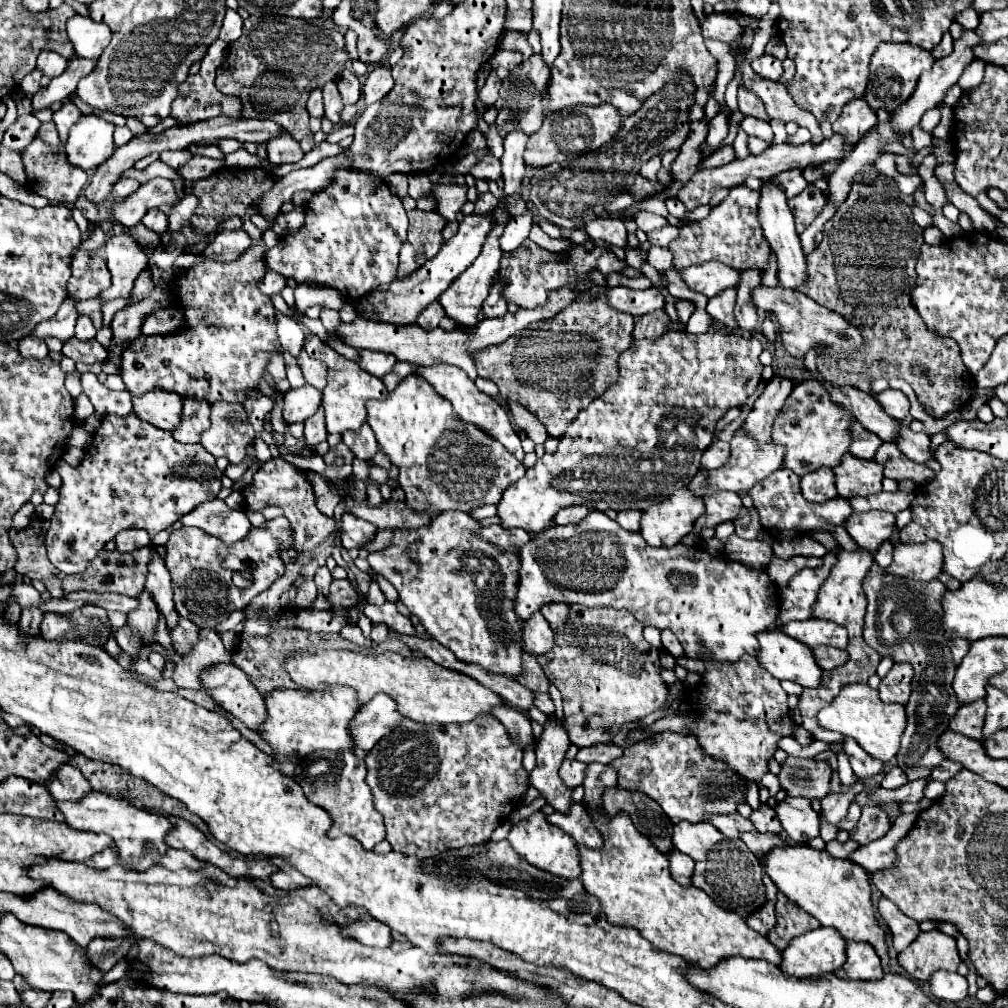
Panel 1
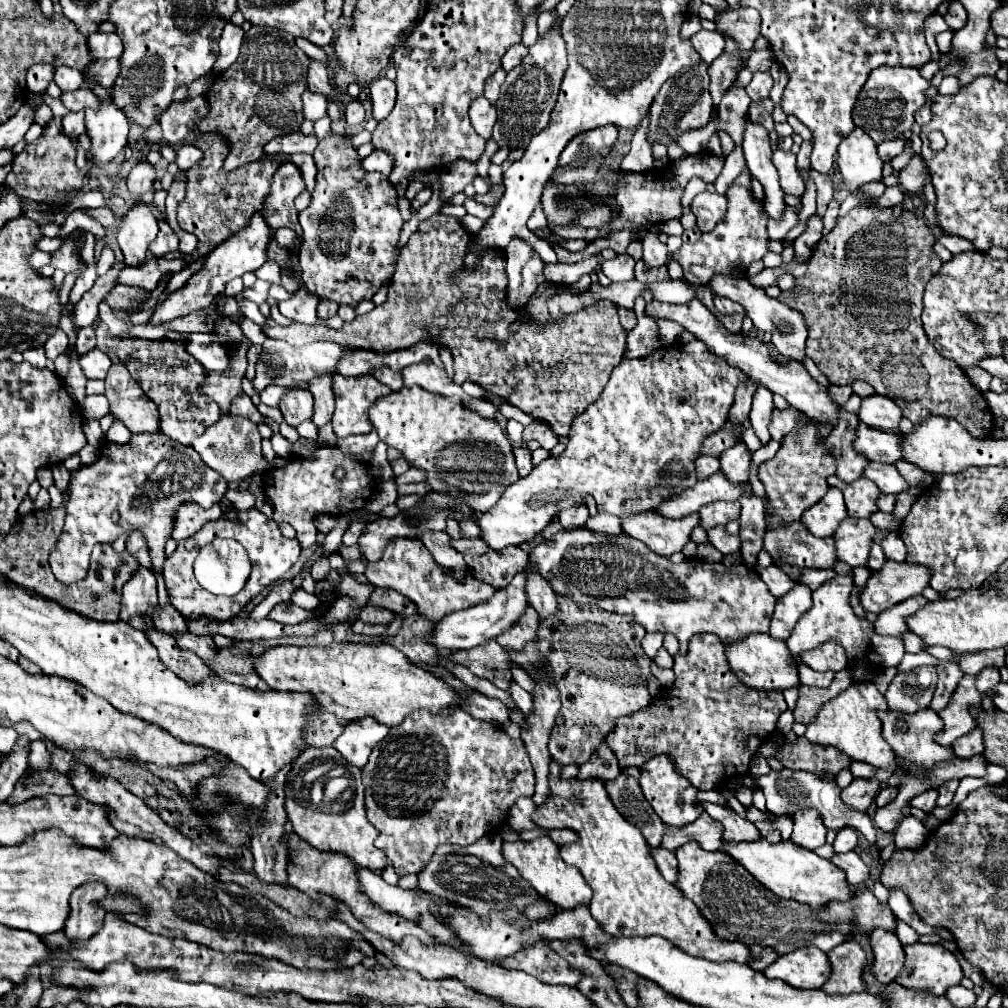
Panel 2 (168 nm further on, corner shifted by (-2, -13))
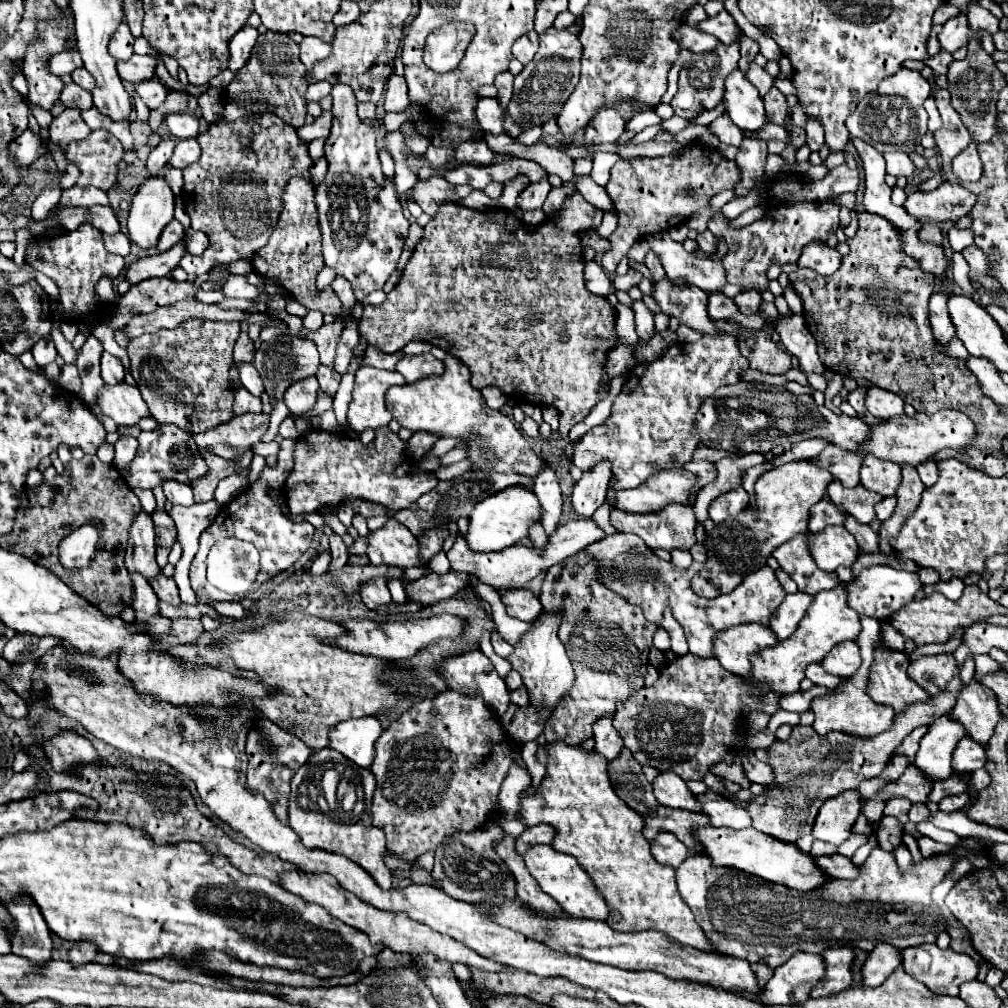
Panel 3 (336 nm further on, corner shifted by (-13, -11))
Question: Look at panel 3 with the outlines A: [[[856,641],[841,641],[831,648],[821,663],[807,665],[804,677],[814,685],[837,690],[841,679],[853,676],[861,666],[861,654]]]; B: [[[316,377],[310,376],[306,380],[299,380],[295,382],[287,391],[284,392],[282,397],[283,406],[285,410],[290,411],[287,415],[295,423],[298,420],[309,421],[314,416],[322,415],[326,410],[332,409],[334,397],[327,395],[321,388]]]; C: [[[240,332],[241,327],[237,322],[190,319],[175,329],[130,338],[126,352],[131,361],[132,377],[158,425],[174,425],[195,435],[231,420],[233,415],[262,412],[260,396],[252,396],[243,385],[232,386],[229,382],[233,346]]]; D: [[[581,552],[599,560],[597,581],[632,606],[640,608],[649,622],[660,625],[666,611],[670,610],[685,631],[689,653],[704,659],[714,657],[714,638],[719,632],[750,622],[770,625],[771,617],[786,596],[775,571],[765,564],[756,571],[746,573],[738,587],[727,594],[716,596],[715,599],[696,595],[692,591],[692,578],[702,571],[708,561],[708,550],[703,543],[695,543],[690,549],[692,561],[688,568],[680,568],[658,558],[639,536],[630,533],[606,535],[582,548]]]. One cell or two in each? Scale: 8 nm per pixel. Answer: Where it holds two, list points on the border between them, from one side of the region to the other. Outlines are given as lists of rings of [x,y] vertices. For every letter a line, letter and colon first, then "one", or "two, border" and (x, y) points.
A: two, border (821, 663), (827, 671), (841, 678)
B: two, border (320, 388), (316, 392), (316, 401), (310, 410), (299, 415), (290, 413)
C: two, border (233, 386), (232, 411), (234, 414)
D: one

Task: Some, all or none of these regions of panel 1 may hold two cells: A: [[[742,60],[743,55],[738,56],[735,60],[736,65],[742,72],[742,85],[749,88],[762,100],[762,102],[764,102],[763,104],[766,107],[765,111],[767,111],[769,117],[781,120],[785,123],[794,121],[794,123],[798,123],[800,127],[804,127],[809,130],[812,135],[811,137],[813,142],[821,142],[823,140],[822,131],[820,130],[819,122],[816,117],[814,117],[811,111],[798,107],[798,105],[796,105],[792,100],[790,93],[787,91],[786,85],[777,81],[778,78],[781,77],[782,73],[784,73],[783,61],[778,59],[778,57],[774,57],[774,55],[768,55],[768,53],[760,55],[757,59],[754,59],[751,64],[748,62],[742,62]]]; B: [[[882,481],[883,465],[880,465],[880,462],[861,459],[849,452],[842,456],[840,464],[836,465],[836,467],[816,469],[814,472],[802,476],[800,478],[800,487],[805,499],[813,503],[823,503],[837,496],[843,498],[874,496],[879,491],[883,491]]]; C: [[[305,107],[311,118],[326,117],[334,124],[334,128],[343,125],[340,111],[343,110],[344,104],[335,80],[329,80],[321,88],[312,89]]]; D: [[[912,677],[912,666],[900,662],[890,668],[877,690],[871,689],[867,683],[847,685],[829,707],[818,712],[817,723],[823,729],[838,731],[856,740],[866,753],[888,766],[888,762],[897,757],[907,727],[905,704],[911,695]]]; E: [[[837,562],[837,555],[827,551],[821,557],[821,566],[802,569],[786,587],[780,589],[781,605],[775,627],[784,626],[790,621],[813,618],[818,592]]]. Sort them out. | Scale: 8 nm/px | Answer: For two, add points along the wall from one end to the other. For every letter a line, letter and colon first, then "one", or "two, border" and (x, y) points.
A: two, border (751, 64), (750, 66), (762, 76), (776, 80)
B: two, border (833, 468), (834, 483), (836, 492), (839, 495)
C: two, border (321, 87), (322, 102), (324, 116)
D: two, border (877, 689), (878, 697), (883, 702), (897, 702), (904, 705)
E: one

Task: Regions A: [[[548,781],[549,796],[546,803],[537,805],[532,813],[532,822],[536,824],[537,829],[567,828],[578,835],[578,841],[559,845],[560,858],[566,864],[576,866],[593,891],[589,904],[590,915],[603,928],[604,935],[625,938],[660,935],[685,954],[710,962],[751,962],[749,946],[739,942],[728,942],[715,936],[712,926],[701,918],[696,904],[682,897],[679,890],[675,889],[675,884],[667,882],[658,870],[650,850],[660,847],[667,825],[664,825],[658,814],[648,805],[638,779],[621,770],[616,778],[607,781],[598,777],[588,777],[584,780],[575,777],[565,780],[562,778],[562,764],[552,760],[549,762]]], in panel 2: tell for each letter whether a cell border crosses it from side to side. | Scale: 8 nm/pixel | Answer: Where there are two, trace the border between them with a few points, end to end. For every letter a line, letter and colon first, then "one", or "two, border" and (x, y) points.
A: two, border (605, 781), (604, 789), (613, 806), (638, 828), (650, 849)

